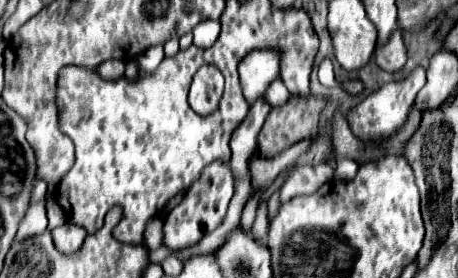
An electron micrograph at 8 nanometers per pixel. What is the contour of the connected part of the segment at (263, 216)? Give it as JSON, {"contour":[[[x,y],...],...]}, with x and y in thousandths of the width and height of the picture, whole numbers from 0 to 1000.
{"contour":[[[579,730],[579,737],[570,737],[570,745],[561,752],[561,788],[557,788],[552,824],[548,824],[552,860],[574,867],[579,845],[583,845],[583,824],[587,824],[587,795],[583,795],[583,730]]]}

